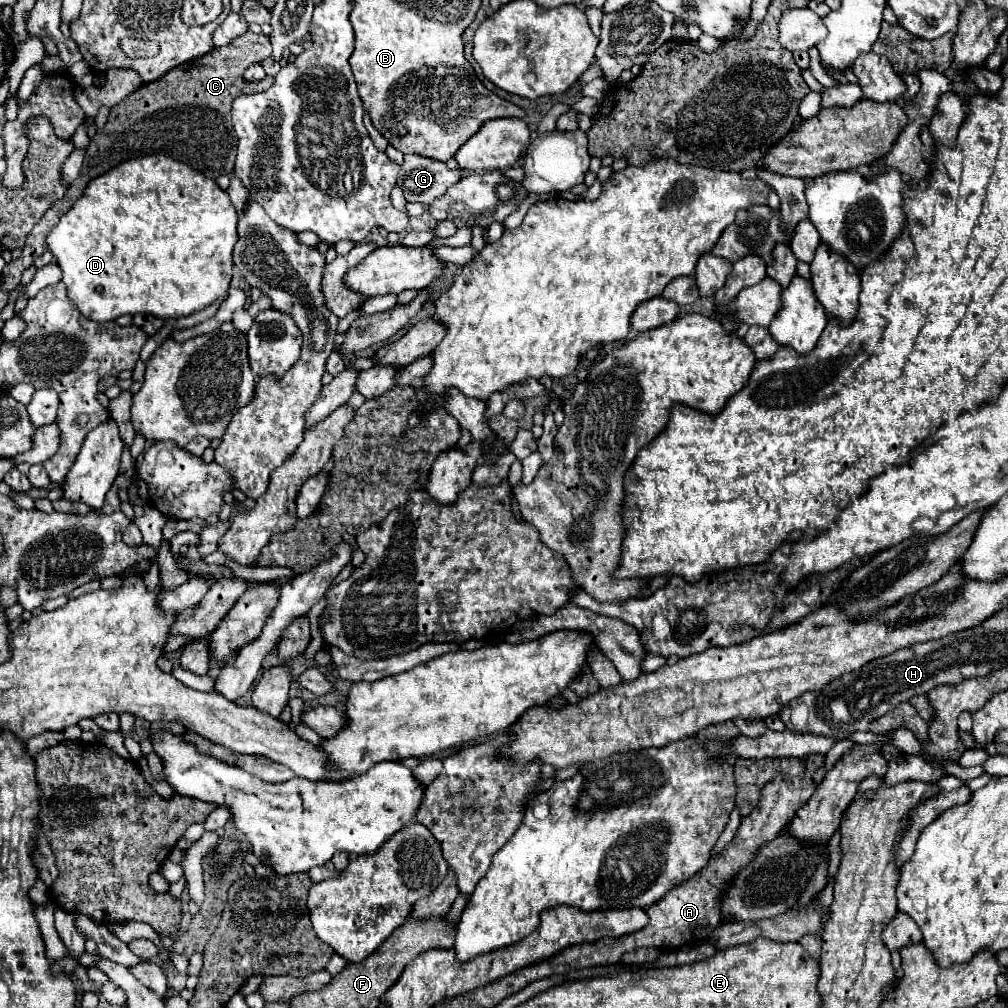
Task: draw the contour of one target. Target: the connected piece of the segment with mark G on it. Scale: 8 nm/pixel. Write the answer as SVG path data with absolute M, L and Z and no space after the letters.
M404 155L398 187L404 191L406 201L418 201L428 207L428 203L444 195L460 177L460 169L448 169L442 161L422 155Z

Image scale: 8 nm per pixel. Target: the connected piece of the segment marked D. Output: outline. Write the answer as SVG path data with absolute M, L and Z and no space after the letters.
M148 155L124 161L92 179L82 197L48 233L46 245L62 269L68 297L84 317L114 321L122 315L150 313L160 319L180 319L228 297L232 249L238 239L236 221L238 213L228 193L212 179L172 157Z

